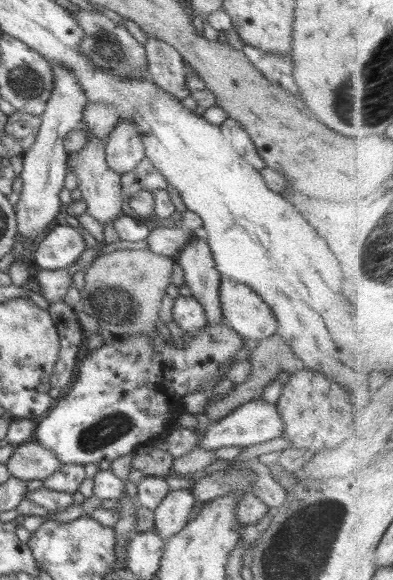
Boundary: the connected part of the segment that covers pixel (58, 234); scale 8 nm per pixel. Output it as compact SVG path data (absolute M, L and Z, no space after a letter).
M56 224L36 241L32 254L39 268L55 273L75 263L85 249L80 231L69 225Z

